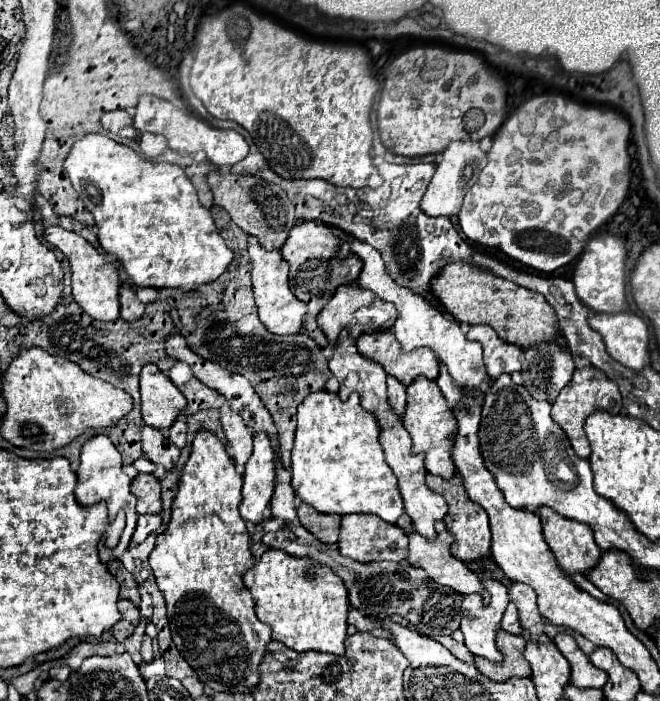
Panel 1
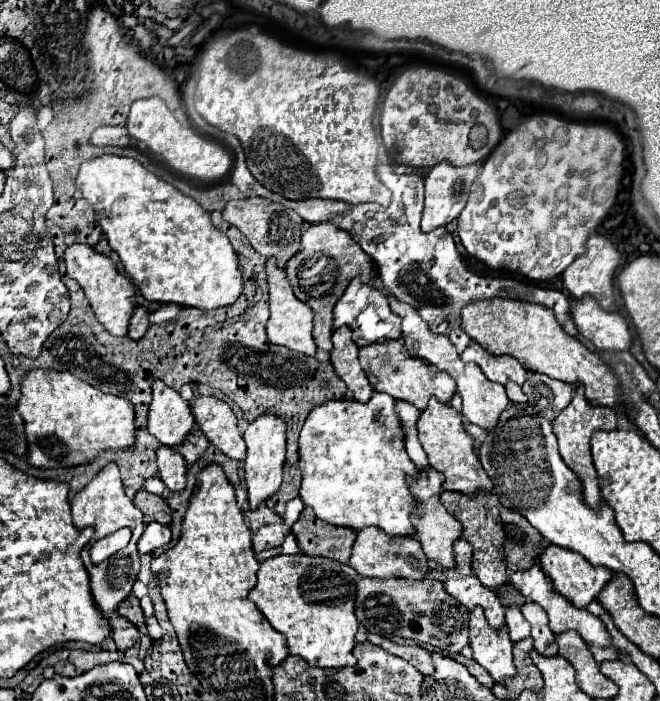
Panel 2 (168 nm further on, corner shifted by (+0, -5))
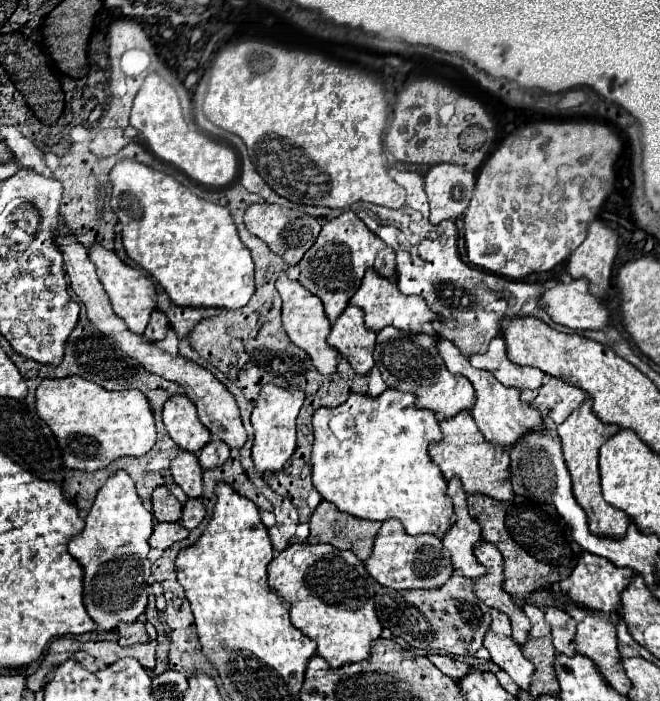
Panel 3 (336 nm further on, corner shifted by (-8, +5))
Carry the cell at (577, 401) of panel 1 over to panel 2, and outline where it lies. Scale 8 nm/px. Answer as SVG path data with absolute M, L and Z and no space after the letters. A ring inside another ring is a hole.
M575 386L575 398L569 402L569 406L553 420L553 432L559 440L559 452L561 458L567 462L567 466L577 472L583 480L583 490L585 490L585 500L591 508L595 508L601 502L601 492L599 492L599 478L597 470L593 466L591 450L589 450L589 438L595 430L615 430L617 428L617 412L607 406L593 406L585 394L583 386Z

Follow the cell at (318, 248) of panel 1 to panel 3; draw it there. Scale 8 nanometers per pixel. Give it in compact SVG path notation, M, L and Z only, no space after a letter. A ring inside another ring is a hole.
M343 212L337 218L325 222L319 238L315 244L305 252L303 260L299 262L301 276L299 282L311 294L323 300L325 312L331 322L335 322L343 308L349 304L355 288L359 288L361 278L367 268L375 268L383 278L395 276L395 252L387 244L379 240L359 218L355 212Z

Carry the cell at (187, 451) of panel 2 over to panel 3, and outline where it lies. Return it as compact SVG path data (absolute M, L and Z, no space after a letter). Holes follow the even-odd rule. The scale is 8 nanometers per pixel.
M215 440L211 444L207 444L201 452L199 452L199 462L205 470L213 470L213 468L219 468L227 462L229 458L229 446Z

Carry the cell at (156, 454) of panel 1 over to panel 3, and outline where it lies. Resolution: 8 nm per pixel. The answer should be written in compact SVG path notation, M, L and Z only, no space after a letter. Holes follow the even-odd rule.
M183 452L171 462L171 476L189 498L203 496L203 468L195 454Z

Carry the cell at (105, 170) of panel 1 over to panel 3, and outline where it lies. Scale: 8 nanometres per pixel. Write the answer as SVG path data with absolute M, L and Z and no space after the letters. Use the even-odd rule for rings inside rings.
M121 160L109 174L111 178L111 184L113 184L113 190L111 190L111 208L113 212L119 216L119 222L123 224L123 246L127 250L127 256L139 264L143 270L147 270L155 280L157 284L163 286L163 290L169 294L171 302L181 306L181 308L243 308L253 292L255 292L255 282L253 282L253 258L251 258L251 252L247 250L247 246L239 240L239 234L237 234L237 228L235 228L235 222L231 218L231 212L225 208L225 206L219 206L219 204L213 204L209 200L203 200L203 198L197 198L193 192L189 192L183 184L179 184L173 176L169 174L163 174L163 172L157 172L145 164L139 164L135 160Z

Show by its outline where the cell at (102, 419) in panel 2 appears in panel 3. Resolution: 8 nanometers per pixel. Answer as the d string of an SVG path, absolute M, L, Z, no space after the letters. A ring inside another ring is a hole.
M69 376L61 380L45 378L37 388L37 414L53 430L59 446L63 448L63 462L67 468L95 472L109 466L113 460L123 456L143 456L155 444L155 418L147 396L139 390L109 392L95 382L89 382L79 376Z

